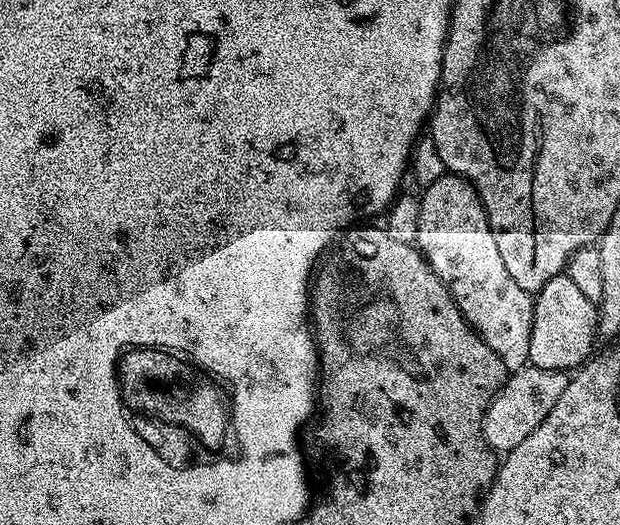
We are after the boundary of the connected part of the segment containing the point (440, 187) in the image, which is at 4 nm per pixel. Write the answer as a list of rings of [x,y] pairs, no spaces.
[[[445,173],[423,188],[419,196],[418,229],[415,246],[438,273],[454,297],[464,319],[502,357],[508,372],[529,366],[530,333],[534,325],[534,299],[514,285],[498,254],[498,241],[490,229],[488,214],[476,188],[461,175]]]

